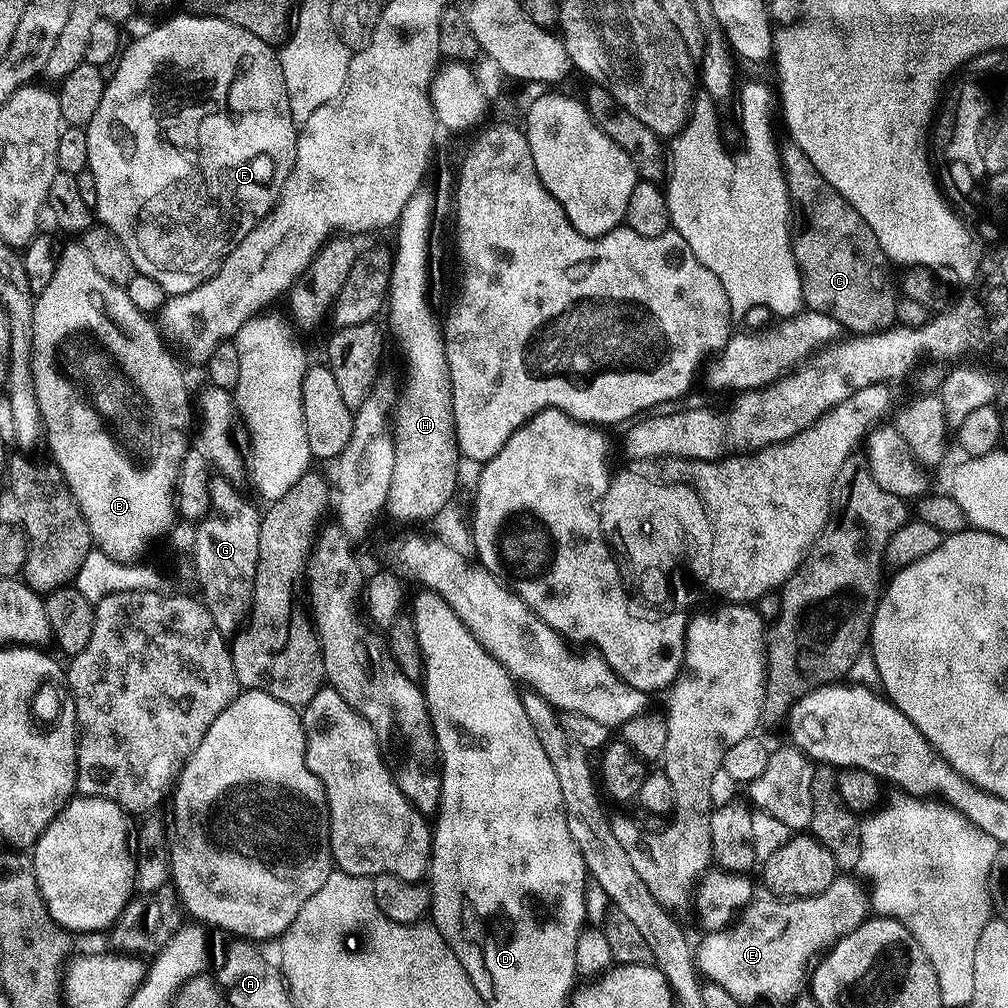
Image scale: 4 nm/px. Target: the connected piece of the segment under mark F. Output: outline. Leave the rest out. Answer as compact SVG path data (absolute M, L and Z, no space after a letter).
M183 15L184 16L172 16L169 20L162 21L157 28L150 29L145 36L138 37L129 48L127 45L127 47L121 51L119 55L118 70L115 71L112 78L106 81L104 93L102 94L102 102L98 102L98 111L94 113L94 118L86 126L88 129L88 141L90 142L88 171L94 174L94 187L98 189L98 202L96 203L94 212L98 217L99 223L109 228L114 234L118 234L118 242L122 242L122 246L126 246L126 254L130 254L130 258L134 262L134 266L139 275L154 278L154 282L158 282L158 286L162 286L162 290L165 294L171 294L173 296L186 294L190 290L194 290L198 286L205 284L206 281L214 276L224 265L230 253L232 253L259 224L264 223L264 221L268 219L277 201L280 199L280 192L284 189L284 183L287 182L290 178L290 174L294 170L296 138L298 135L298 126L290 114L290 98L286 94L286 78L282 78L282 66L280 65L277 49L273 47L273 45L265 42L262 38L250 34L250 30L242 30L242 26L234 26L229 20L223 20L217 16Z

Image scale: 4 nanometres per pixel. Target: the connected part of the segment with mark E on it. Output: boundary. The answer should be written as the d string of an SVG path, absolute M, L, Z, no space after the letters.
M840 874L817 896L757 899L743 917L744 928L737 932L711 931L701 944L695 945L697 969L711 983L730 990L742 1006L755 1000L794 999L803 988L805 991L806 973L814 957L869 919L873 911L870 892L859 882L855 875Z

